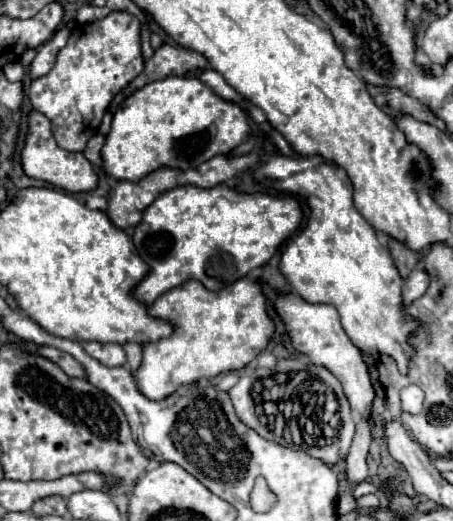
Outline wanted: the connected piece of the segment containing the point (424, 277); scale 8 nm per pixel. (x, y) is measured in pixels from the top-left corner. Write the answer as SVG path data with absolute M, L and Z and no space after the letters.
M415 268L403 284L403 306L409 306L413 300L425 294L429 286L429 274L423 268Z

